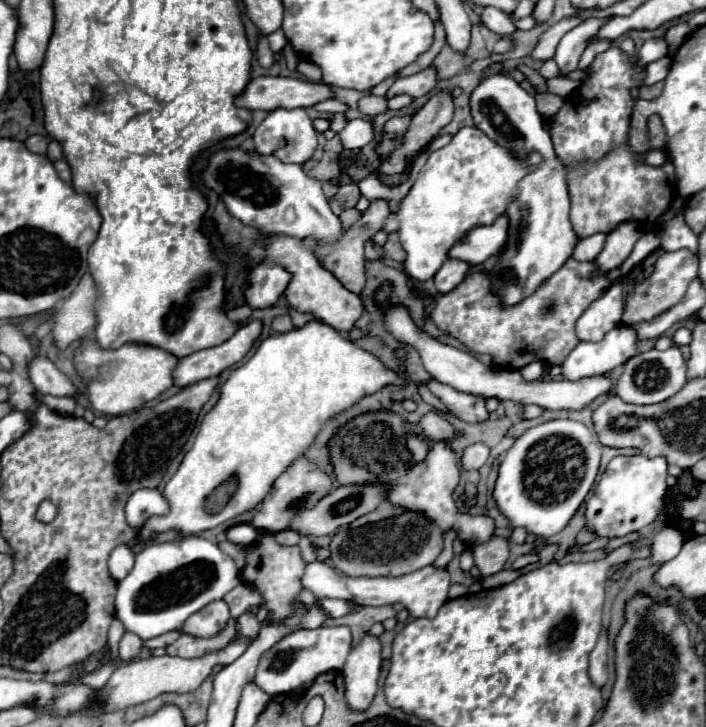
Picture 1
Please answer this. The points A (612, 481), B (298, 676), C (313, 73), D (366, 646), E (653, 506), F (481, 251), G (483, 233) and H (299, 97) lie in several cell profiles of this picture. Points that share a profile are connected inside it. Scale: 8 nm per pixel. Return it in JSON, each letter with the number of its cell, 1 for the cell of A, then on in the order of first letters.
{"A":1,"B":2,"C":3,"D":4,"E":1,"F":5,"G":5,"H":6}

